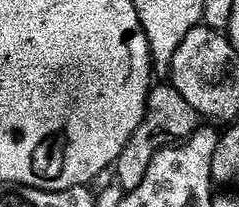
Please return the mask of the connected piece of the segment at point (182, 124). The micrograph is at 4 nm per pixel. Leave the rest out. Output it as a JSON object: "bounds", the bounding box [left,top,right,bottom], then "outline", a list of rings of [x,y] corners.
{"bounds":[115,84,199,191],"outline":[[[154,84],[149,90],[149,108],[145,111],[145,118],[140,127],[131,135],[127,147],[119,155],[115,166],[117,181],[122,185],[122,190],[131,191],[143,183],[143,177],[147,175],[147,169],[151,167],[153,157],[157,152],[174,143],[180,143],[190,137],[199,128],[199,114],[172,84]]]}

